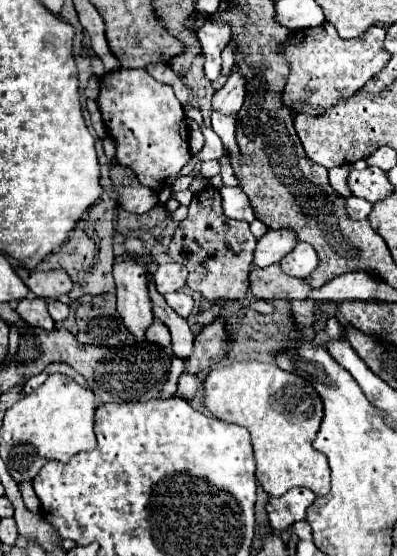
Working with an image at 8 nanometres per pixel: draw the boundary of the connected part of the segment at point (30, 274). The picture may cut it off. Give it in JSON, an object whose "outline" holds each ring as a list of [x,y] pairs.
{"outline":[[[26,267],[16,269],[26,287],[42,299],[56,299],[72,289],[72,279],[66,271],[28,271]]]}

